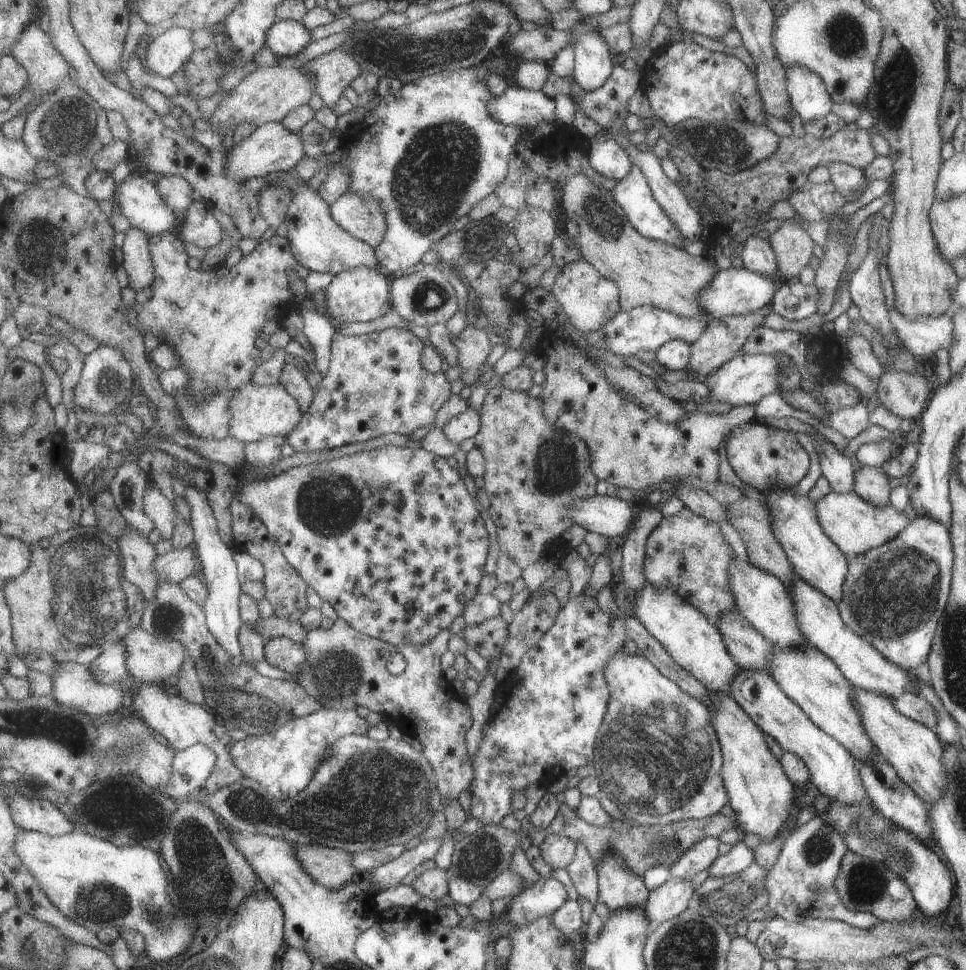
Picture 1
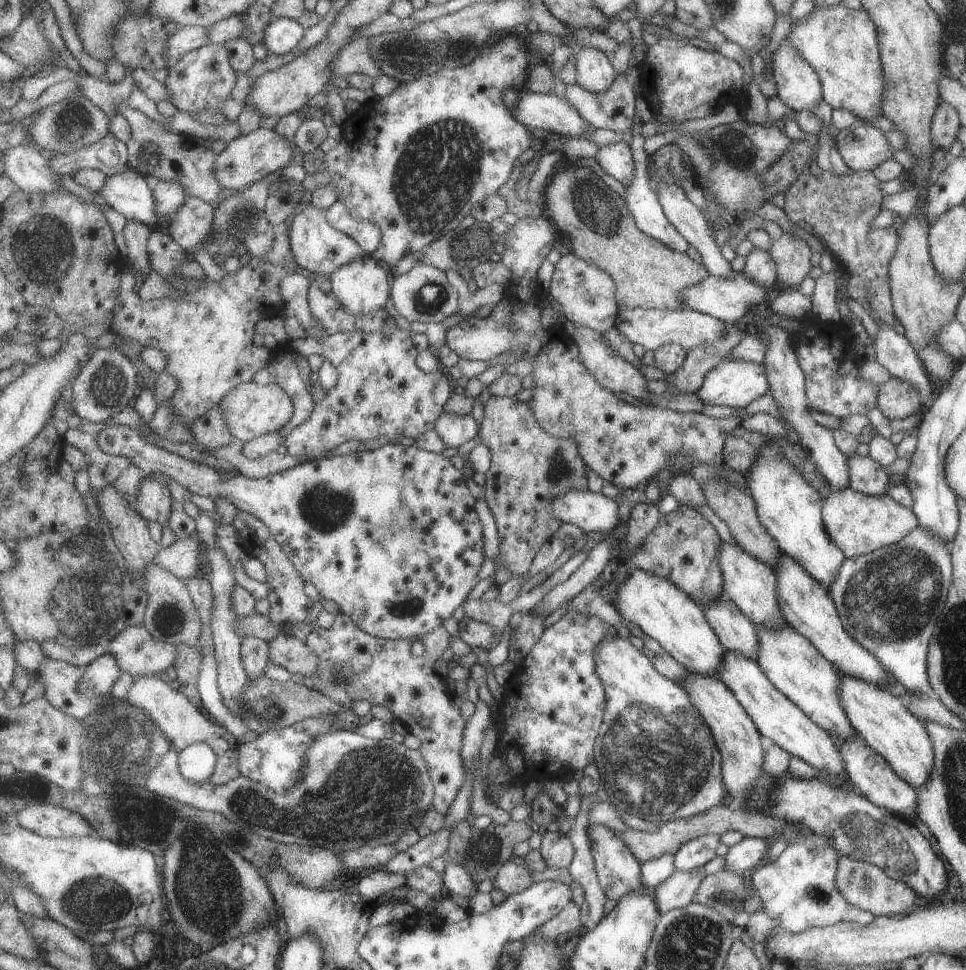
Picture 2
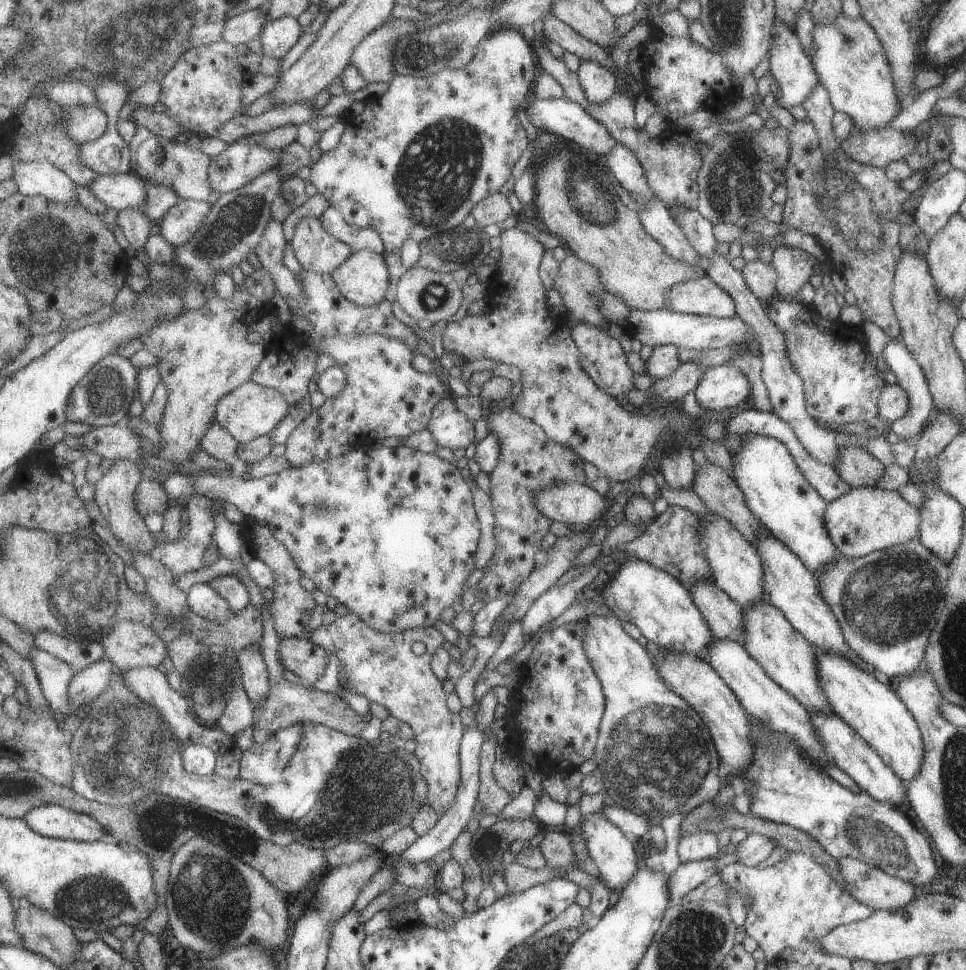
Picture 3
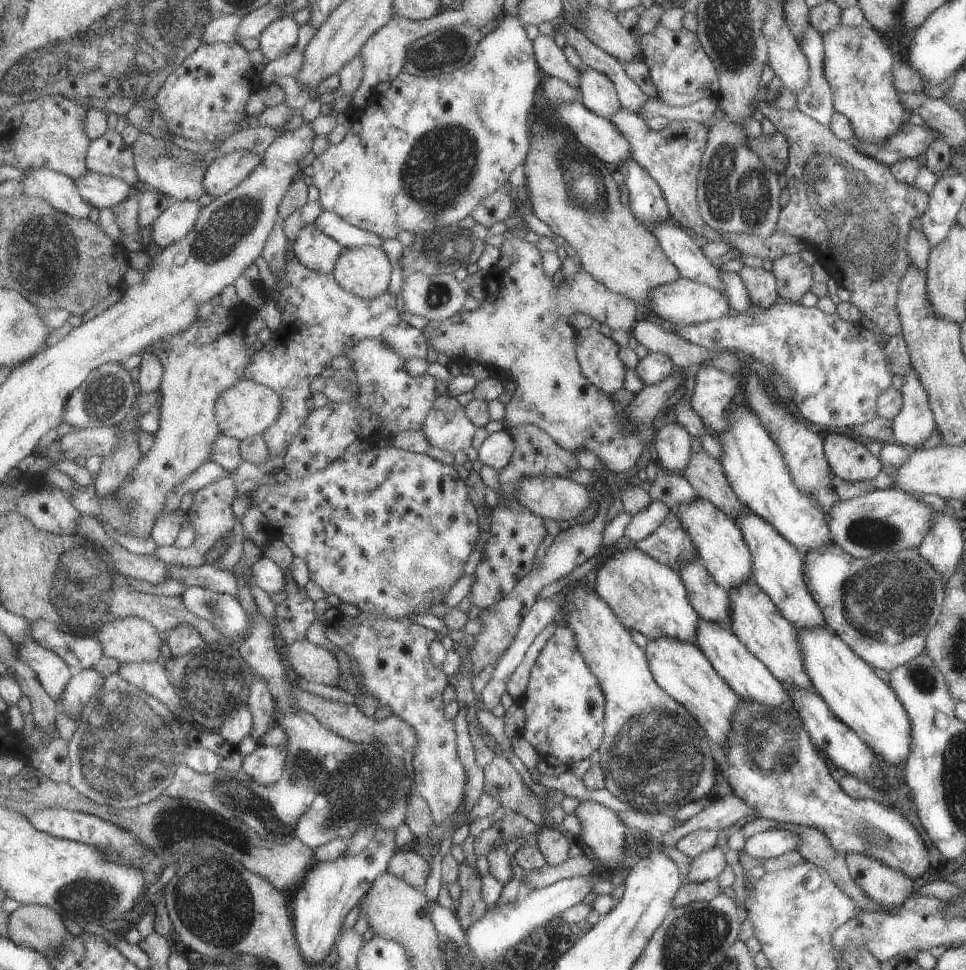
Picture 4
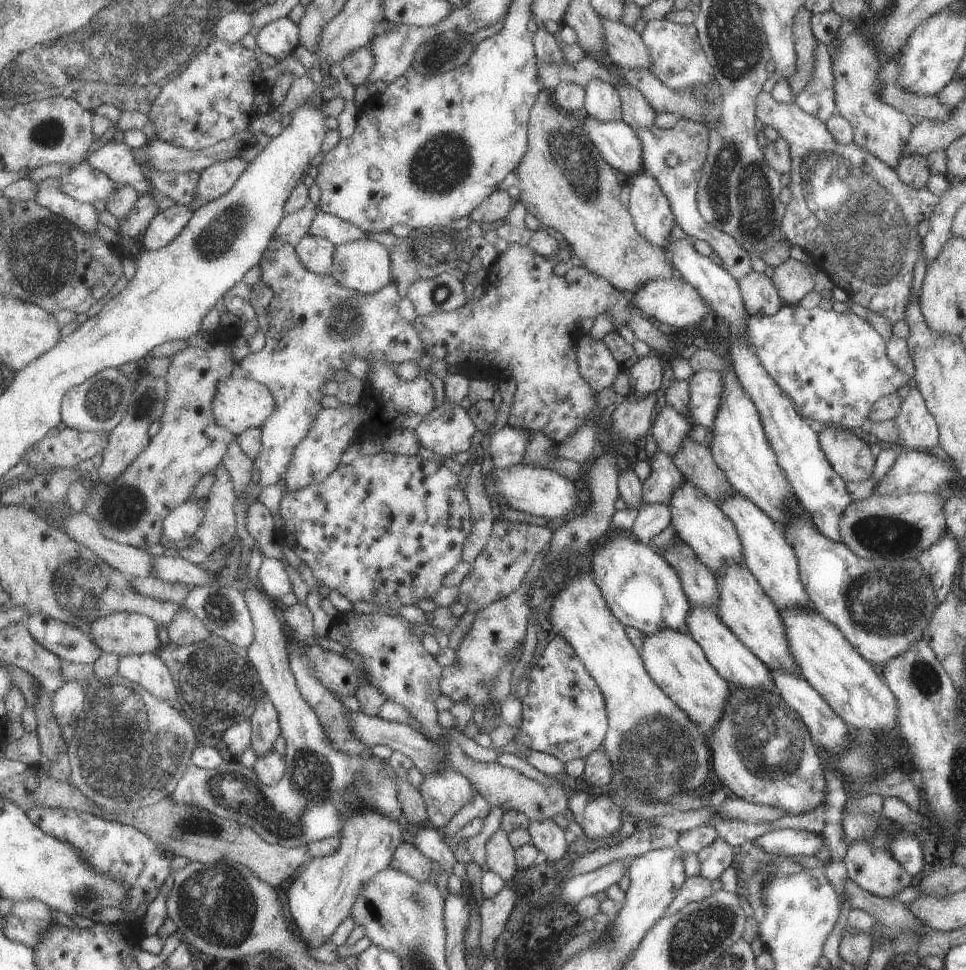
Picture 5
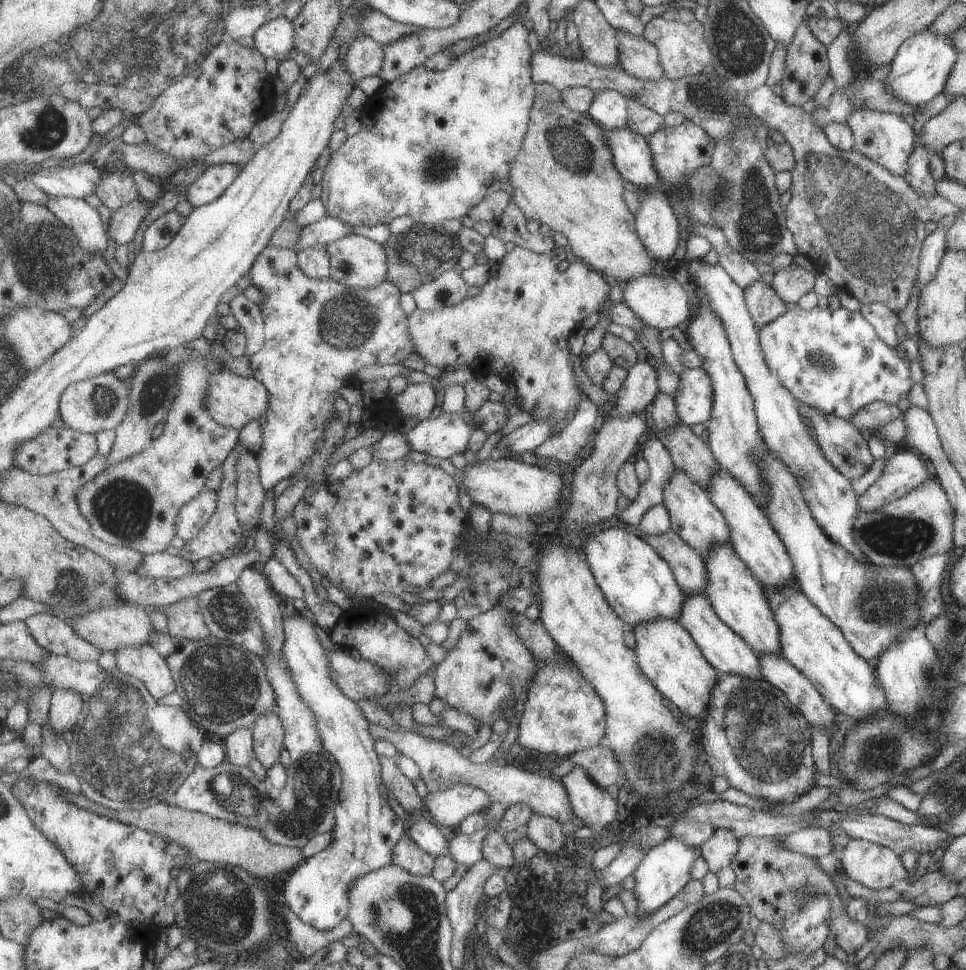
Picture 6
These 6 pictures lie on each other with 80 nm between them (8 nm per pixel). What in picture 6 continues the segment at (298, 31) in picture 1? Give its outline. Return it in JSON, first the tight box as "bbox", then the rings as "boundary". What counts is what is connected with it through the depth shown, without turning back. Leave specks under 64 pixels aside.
{"bbox":[255,15,297,62],"boundary":[[[285,15],[262,26],[255,38],[257,49],[279,62],[286,61],[297,51],[296,24]]]}

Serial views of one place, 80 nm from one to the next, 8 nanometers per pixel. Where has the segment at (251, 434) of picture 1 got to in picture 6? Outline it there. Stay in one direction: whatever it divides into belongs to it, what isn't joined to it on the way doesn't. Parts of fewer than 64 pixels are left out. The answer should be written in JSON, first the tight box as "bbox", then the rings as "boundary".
{"bbox":[208,370,272,430],"boundary":[[[222,370],[210,378],[208,407],[214,419],[222,426],[242,430],[254,420],[260,420],[262,414],[268,414],[272,401],[269,387],[255,377],[246,378],[234,374],[233,370]]]}

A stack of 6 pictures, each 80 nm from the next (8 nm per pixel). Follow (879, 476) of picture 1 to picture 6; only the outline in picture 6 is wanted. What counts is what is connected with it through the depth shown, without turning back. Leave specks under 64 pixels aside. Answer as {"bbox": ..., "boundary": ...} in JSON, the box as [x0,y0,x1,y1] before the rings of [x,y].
{"bbox":[800,404,873,482],"boundary":[[[801,404],[800,407],[802,416],[808,418],[808,423],[811,421],[810,426],[818,445],[821,447],[822,454],[837,468],[837,471],[840,471],[845,478],[852,482],[869,473],[869,470],[873,467],[873,457],[868,442],[864,440],[862,434],[851,421],[822,414],[820,410],[816,410],[808,404]]]}

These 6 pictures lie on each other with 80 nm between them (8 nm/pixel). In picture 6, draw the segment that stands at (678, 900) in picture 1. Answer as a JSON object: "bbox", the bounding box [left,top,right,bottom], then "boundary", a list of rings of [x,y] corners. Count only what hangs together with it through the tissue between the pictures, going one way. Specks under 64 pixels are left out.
{"bbox":[699,829,740,873],"boundary":[[[716,829],[708,842],[702,844],[699,856],[704,858],[710,872],[717,873],[731,865],[739,846],[740,841],[730,830]]]}

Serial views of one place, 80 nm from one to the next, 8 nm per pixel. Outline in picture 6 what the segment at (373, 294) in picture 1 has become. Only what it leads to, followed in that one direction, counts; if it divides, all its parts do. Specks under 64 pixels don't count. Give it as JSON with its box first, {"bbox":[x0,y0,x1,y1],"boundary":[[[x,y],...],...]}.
{"bbox":[328,233,390,288],"boundary":[[[352,233],[346,238],[340,238],[340,240],[328,244],[328,248],[332,254],[333,274],[331,279],[352,288],[376,288],[388,281],[390,256],[384,244]]]}

